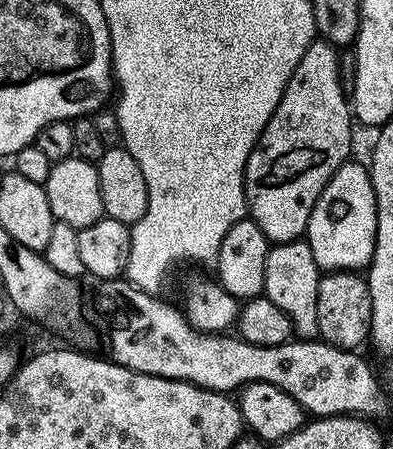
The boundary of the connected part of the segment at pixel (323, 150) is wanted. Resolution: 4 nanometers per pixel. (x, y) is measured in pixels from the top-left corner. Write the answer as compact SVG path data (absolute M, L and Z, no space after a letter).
M314 38L295 65L271 121L249 154L245 166L247 215L263 229L270 244L290 243L308 232L315 201L319 201L331 176L350 158L355 120L346 84L341 84L337 54L338 48L332 43Z

